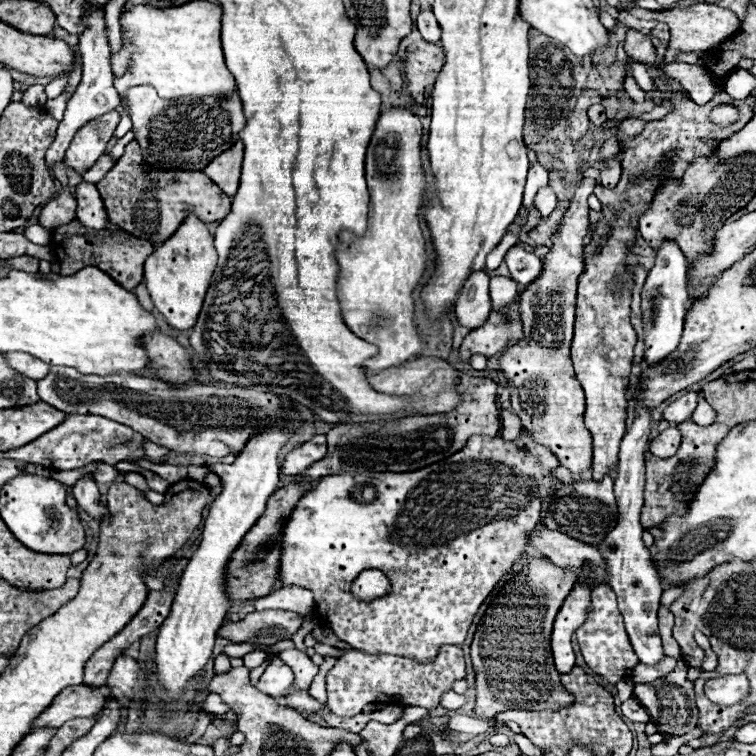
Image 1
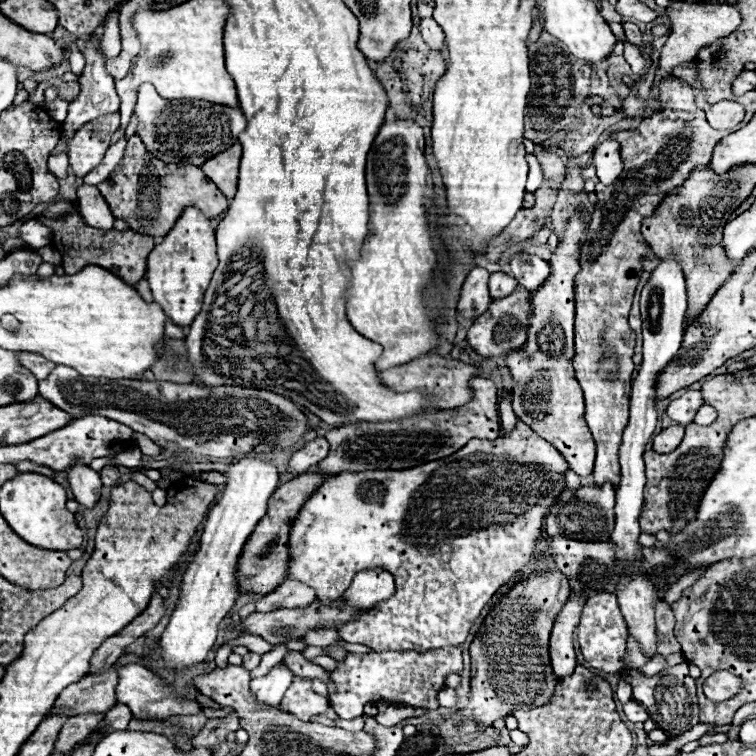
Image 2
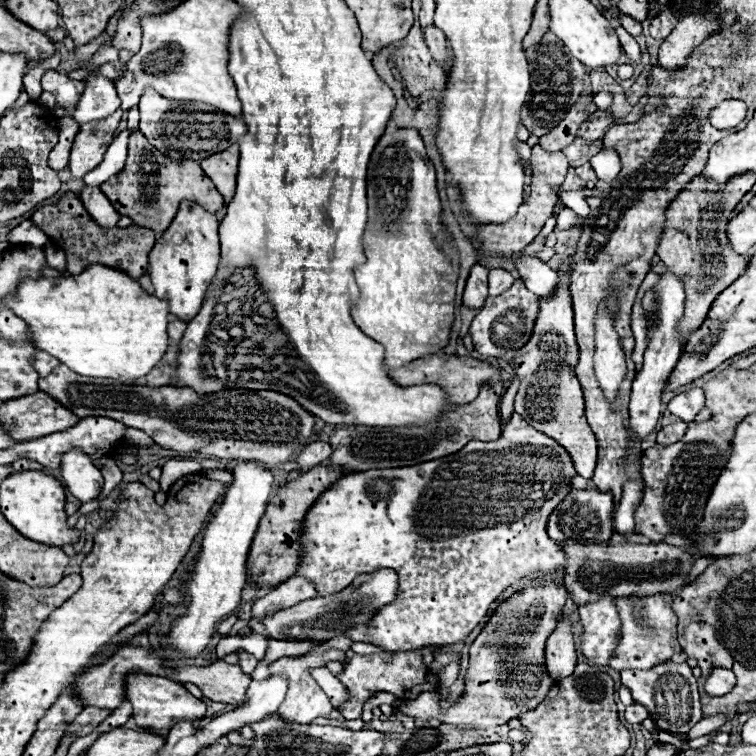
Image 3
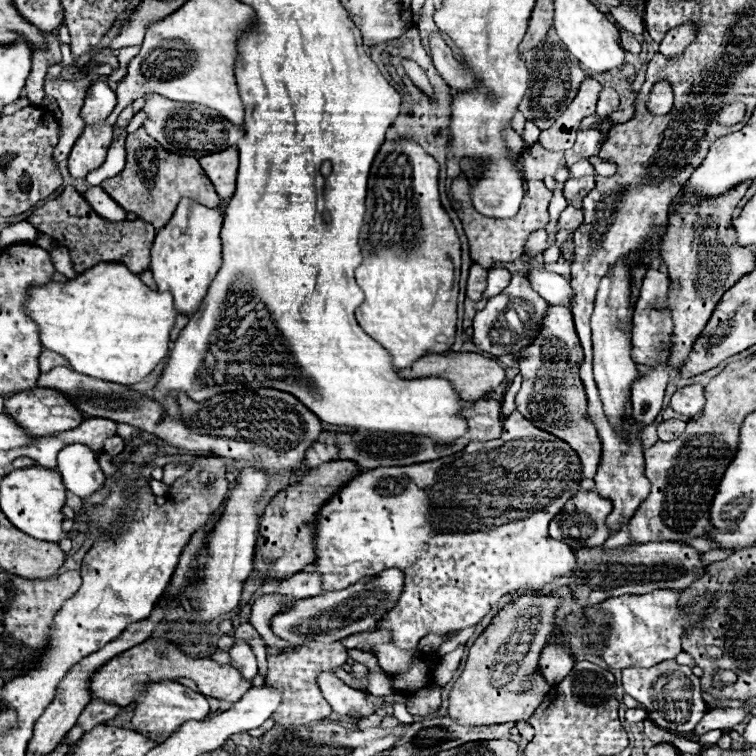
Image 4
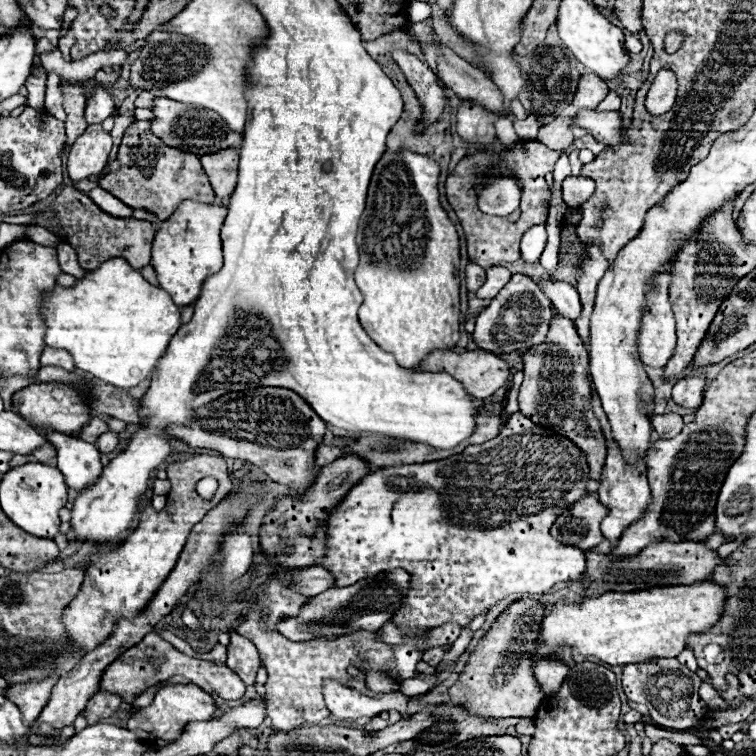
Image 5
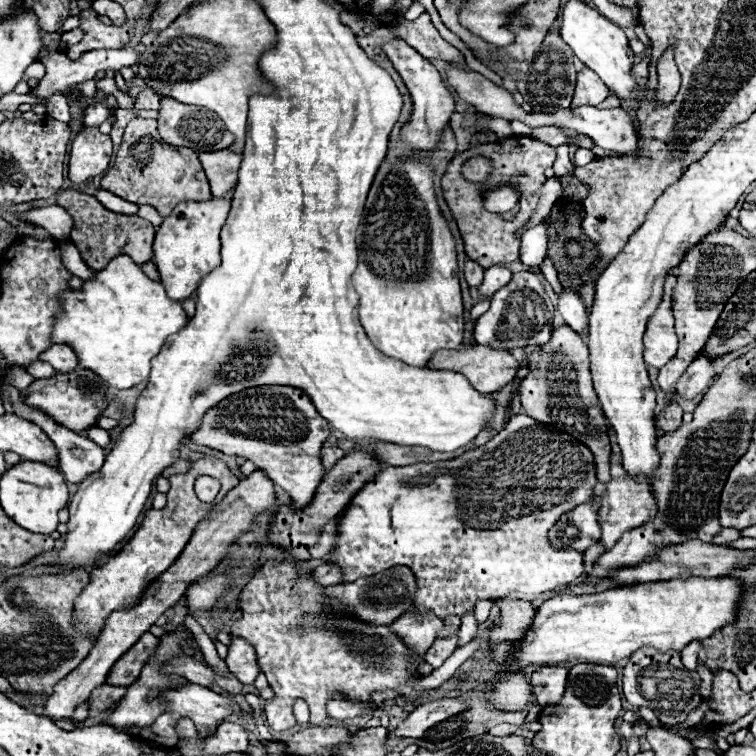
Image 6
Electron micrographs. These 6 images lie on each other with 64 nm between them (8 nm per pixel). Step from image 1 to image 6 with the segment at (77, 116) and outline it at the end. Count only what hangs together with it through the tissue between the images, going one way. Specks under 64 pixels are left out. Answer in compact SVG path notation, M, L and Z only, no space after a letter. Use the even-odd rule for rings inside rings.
M96 102L84 110L84 126L100 126L110 116L110 106L106 102Z

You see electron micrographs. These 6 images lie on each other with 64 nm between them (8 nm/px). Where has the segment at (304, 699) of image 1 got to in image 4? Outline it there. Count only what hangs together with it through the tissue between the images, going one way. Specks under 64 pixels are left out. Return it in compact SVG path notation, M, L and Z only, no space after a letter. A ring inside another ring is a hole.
M310 642L308 646L300 646L288 654L278 654L278 656L268 654L266 684L280 688L284 694L282 702L271 716L274 722L298 726L298 724L310 724L310 722L318 722L318 720L328 718L332 714L332 708L324 700L324 696L316 684L316 676L320 672L332 672L334 668L346 664L346 660L348 660L348 652L340 642L332 642L332 644Z

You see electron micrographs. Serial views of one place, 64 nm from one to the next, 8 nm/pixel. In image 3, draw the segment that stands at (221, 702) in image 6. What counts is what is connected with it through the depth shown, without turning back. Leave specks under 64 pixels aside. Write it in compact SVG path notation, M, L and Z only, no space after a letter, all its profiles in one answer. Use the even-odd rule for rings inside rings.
M128 672L126 676L126 700L134 708L134 720L138 726L152 728L152 732L158 732L158 736L166 736L168 730L182 720L198 720L206 714L206 704L198 698L194 698L182 684L162 678L162 676L152 676L152 674L142 674L142 672Z

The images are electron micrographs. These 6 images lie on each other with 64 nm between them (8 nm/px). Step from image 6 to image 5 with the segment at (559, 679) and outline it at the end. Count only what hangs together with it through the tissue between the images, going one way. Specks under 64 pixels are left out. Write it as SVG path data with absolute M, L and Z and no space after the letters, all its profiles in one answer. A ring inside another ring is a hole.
M544 656L544 660L538 660L534 666L534 676L538 680L538 684L542 686L544 694L556 694L560 684L564 682L564 676L568 674L568 666L564 664L562 658L558 656Z

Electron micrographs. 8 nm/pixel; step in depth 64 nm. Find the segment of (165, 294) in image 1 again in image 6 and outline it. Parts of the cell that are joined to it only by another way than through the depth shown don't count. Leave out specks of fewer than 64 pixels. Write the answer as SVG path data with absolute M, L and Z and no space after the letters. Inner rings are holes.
M224 198L208 202L184 200L156 230L152 262L156 264L160 280L172 300L188 300L198 290L200 280L220 266L220 228L226 222L228 210L230 200Z

